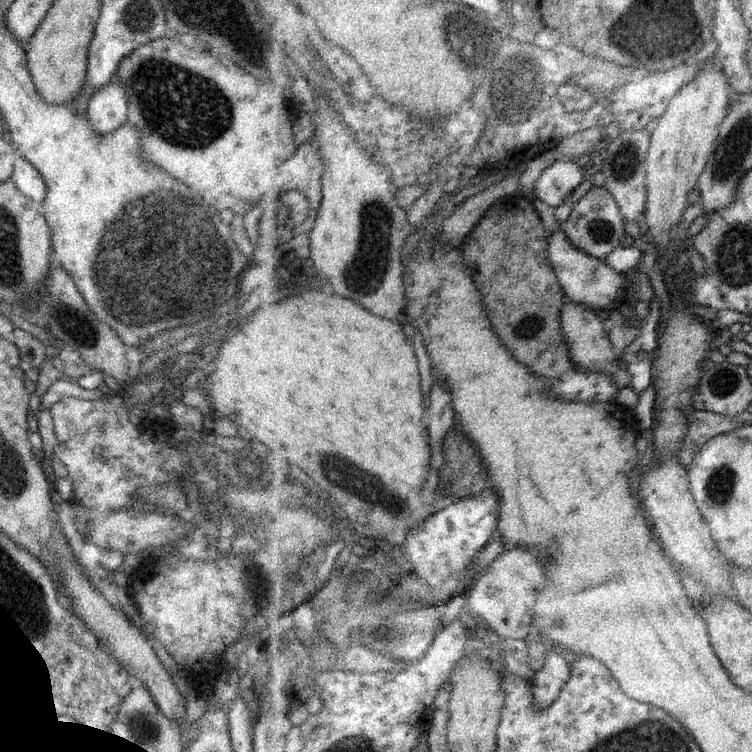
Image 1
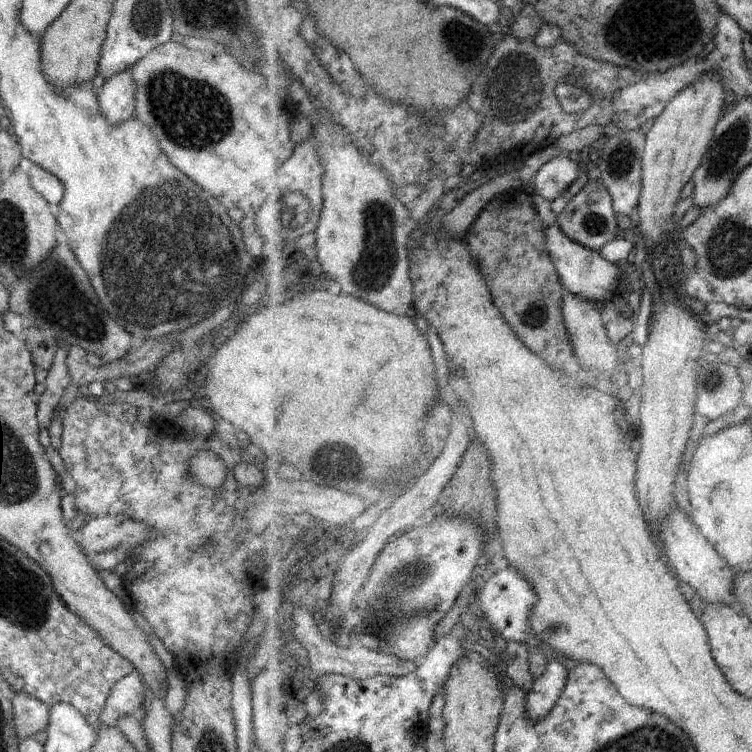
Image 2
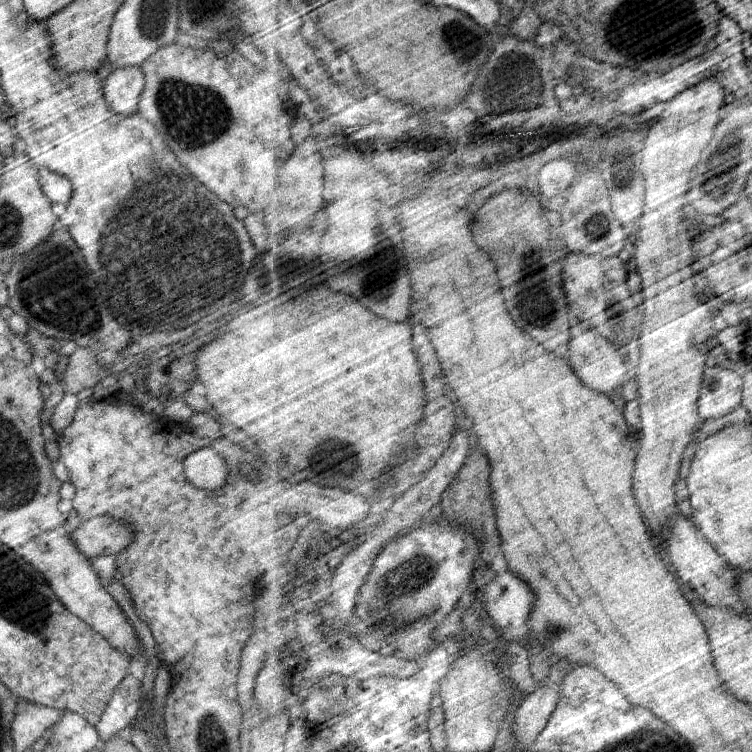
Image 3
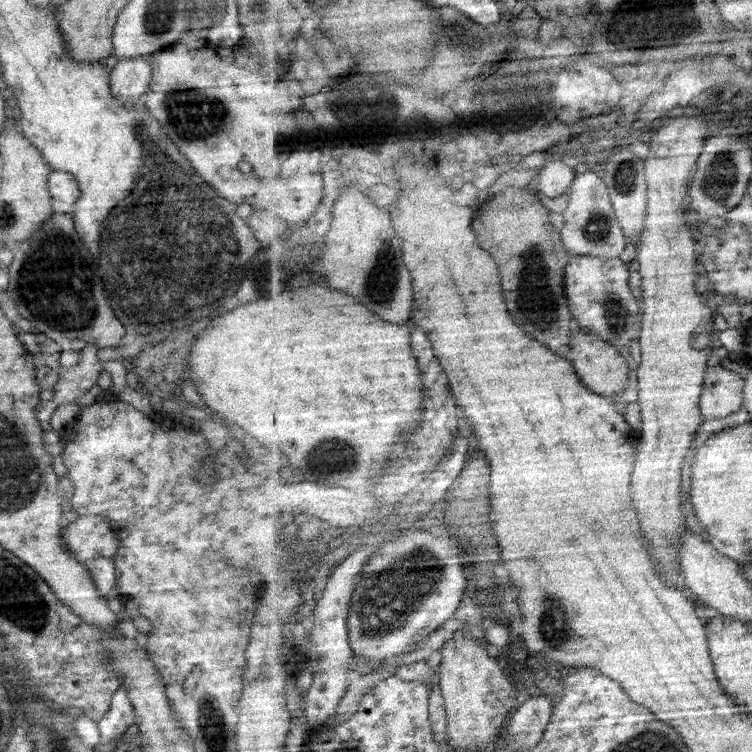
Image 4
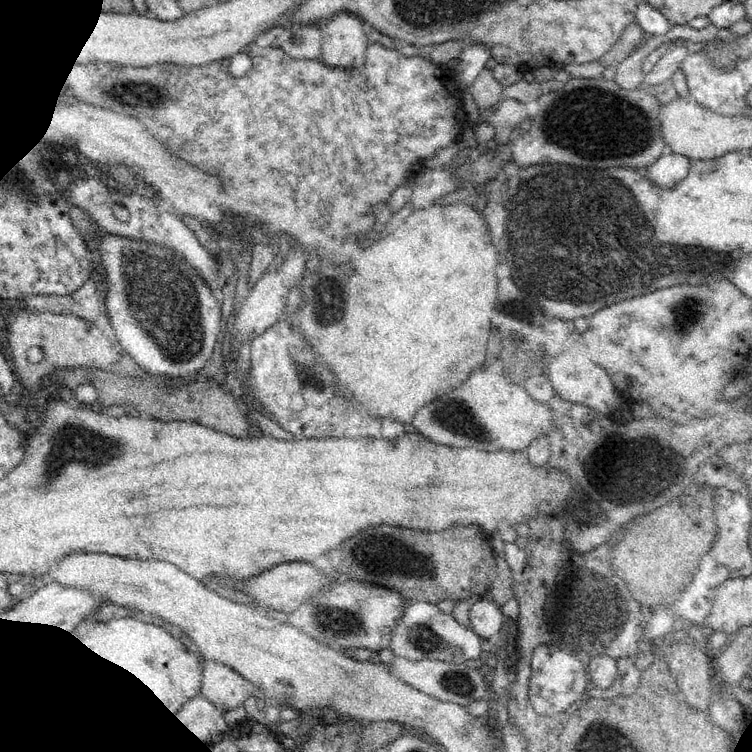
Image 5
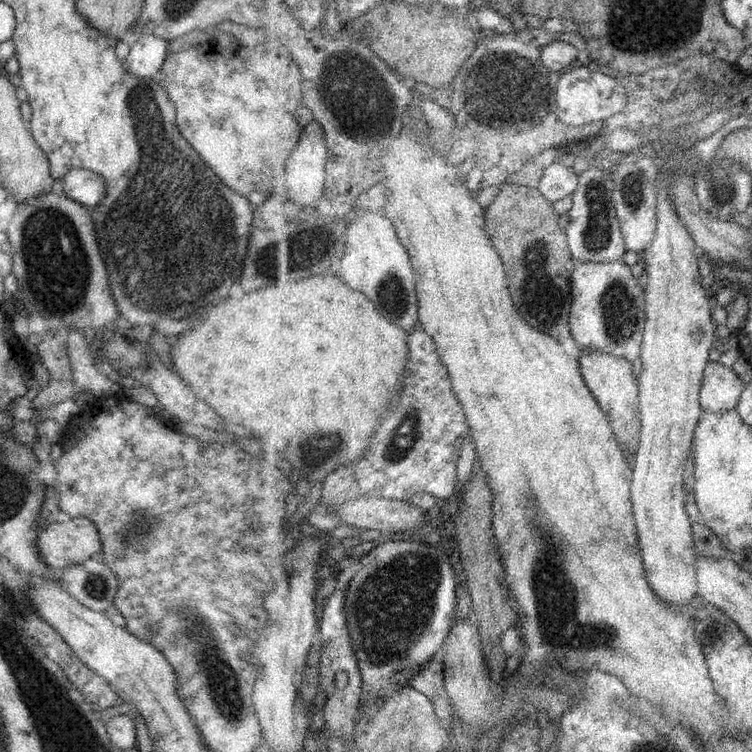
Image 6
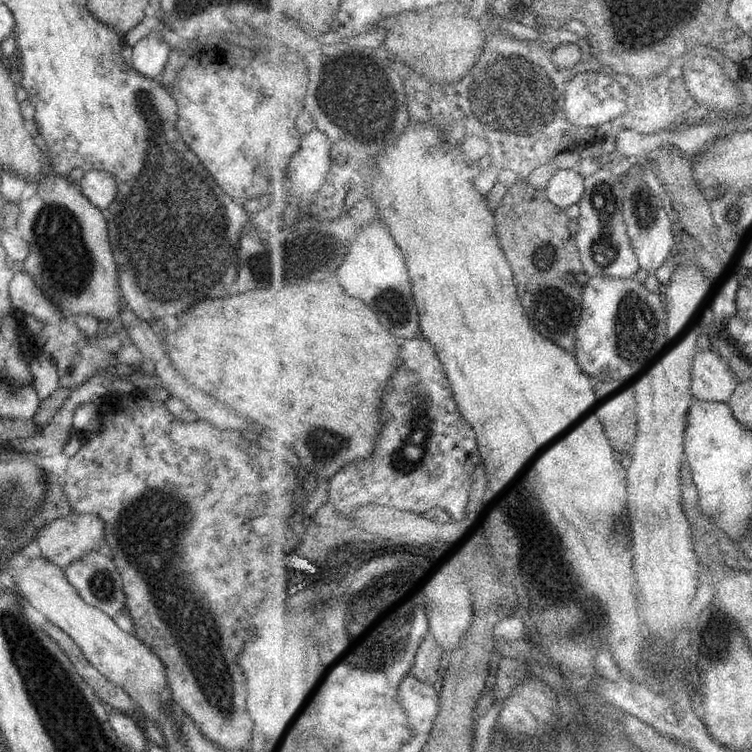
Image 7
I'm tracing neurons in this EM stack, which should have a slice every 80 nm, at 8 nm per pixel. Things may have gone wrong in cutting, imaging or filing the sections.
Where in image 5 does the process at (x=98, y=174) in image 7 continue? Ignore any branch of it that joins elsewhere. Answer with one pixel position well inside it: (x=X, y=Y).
(x=669, y=170)

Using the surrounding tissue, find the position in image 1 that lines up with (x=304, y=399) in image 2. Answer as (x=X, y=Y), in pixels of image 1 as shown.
(x=302, y=397)

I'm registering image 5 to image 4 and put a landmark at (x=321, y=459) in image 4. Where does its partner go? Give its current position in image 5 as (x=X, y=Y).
(x=321, y=293)

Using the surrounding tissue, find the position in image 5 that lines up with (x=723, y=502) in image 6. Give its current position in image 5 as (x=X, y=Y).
(x=123, y=647)

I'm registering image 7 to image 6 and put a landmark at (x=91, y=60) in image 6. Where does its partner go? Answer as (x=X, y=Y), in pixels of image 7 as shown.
(x=90, y=64)

